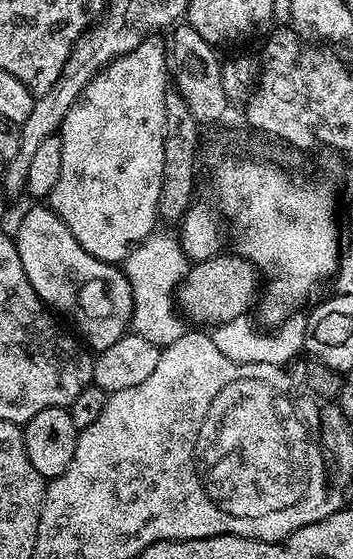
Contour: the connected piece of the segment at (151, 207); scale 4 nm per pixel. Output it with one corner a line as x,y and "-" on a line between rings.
147,38
143,44
136,46
136,50
116,58
107,68
103,68
98,75
94,76
88,82
86,89
76,98
72,110
68,110
60,129
62,137
60,179
56,181
56,186
48,198
49,207
53,208
57,216
64,222
64,226
68,226
68,230
72,230
72,238
76,238
76,242
80,242
80,246
84,246
84,250
88,250
88,254
92,254
109,264
118,264
125,261
126,255
134,247
152,235
156,228
154,223
159,223
160,220
158,203
160,202
164,178
164,134
166,133
164,102
168,91
168,85
166,85
166,56
168,60
168,52
167,49
166,52
162,49
162,44
158,40
161,39

